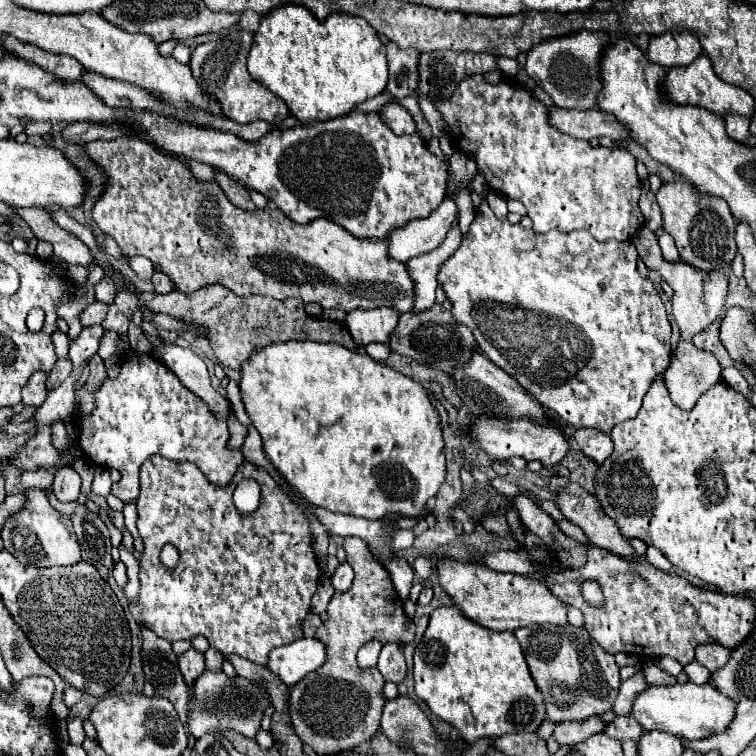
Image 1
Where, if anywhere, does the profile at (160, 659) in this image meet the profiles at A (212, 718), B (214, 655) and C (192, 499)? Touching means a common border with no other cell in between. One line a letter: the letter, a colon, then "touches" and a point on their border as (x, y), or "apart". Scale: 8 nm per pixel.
A: touches (187, 705)
B: apart
C: touches (158, 634)

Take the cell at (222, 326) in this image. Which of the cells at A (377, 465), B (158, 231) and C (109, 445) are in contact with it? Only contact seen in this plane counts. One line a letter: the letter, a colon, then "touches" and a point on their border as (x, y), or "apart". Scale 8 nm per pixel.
A: touches (300, 340)
B: touches (242, 295)
C: touches (142, 353)

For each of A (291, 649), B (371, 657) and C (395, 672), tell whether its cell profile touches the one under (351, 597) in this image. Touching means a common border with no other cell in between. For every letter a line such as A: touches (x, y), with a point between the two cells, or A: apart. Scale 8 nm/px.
A: touches (316, 668)
B: touches (358, 650)
C: touches (381, 673)

